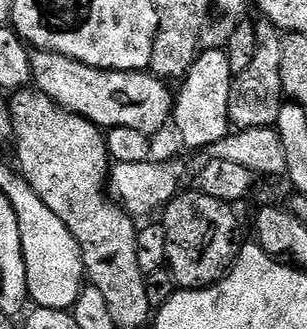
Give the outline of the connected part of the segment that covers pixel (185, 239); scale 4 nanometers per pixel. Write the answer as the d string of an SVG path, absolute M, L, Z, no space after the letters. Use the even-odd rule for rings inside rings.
M201 191L187 192L180 192L179 196L173 198L161 213L161 223L165 227L165 243L167 244L166 268L171 269L179 289L207 289L227 275L228 269L235 262L235 256L239 254L241 246L239 221L231 210L234 208L228 202L213 199Z

